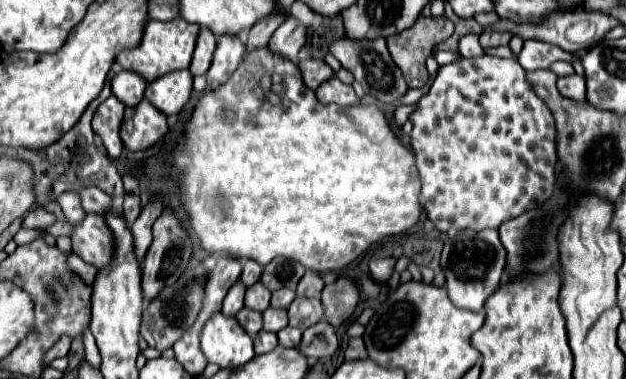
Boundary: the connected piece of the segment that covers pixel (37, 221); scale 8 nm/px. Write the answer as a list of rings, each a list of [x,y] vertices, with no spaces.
[[[36,207],[34,211],[30,211],[22,223],[22,227],[26,229],[46,229],[52,223],[56,223],[54,213],[48,213],[44,207]]]

